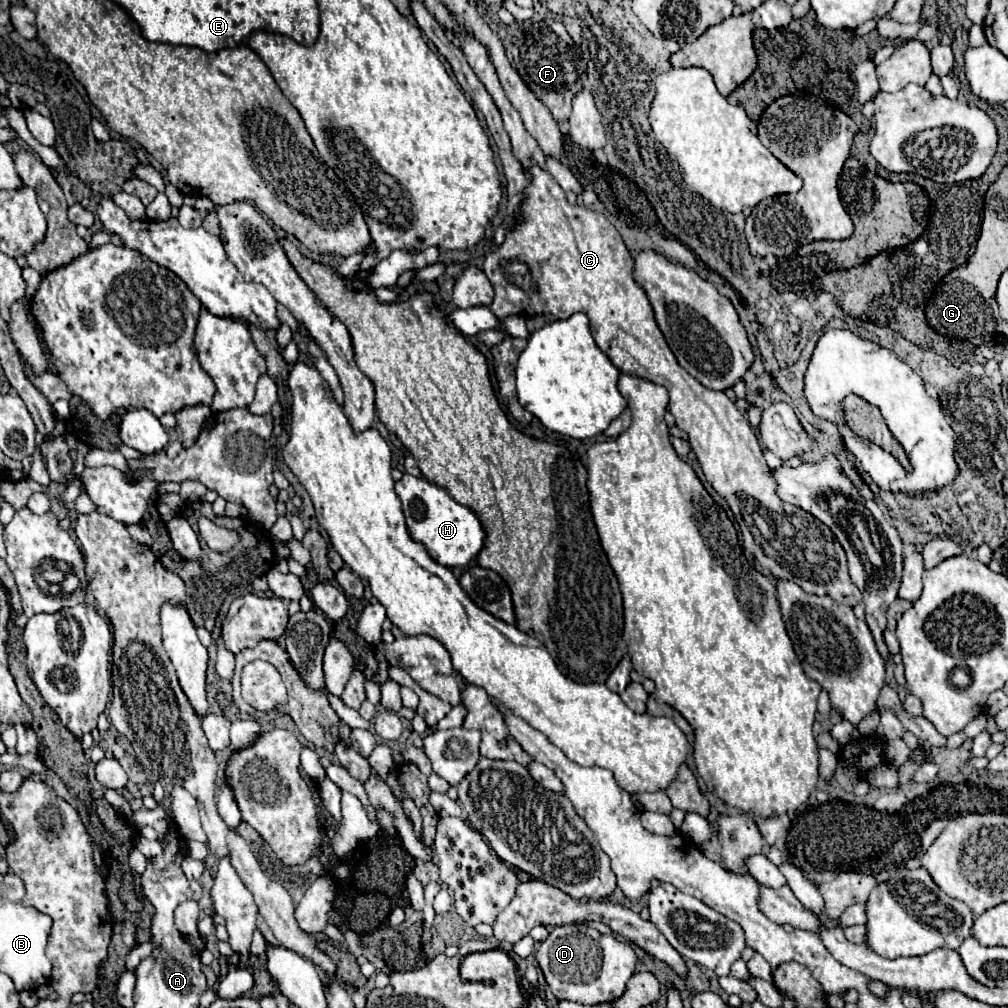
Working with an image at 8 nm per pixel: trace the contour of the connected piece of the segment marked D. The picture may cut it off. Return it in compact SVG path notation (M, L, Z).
M564 924L552 928L548 938L540 942L536 960L558 1000L594 1006L600 1002L614 1002L624 994L626 984L636 970L638 958L630 944L620 942L614 936L600 934L586 924Z

